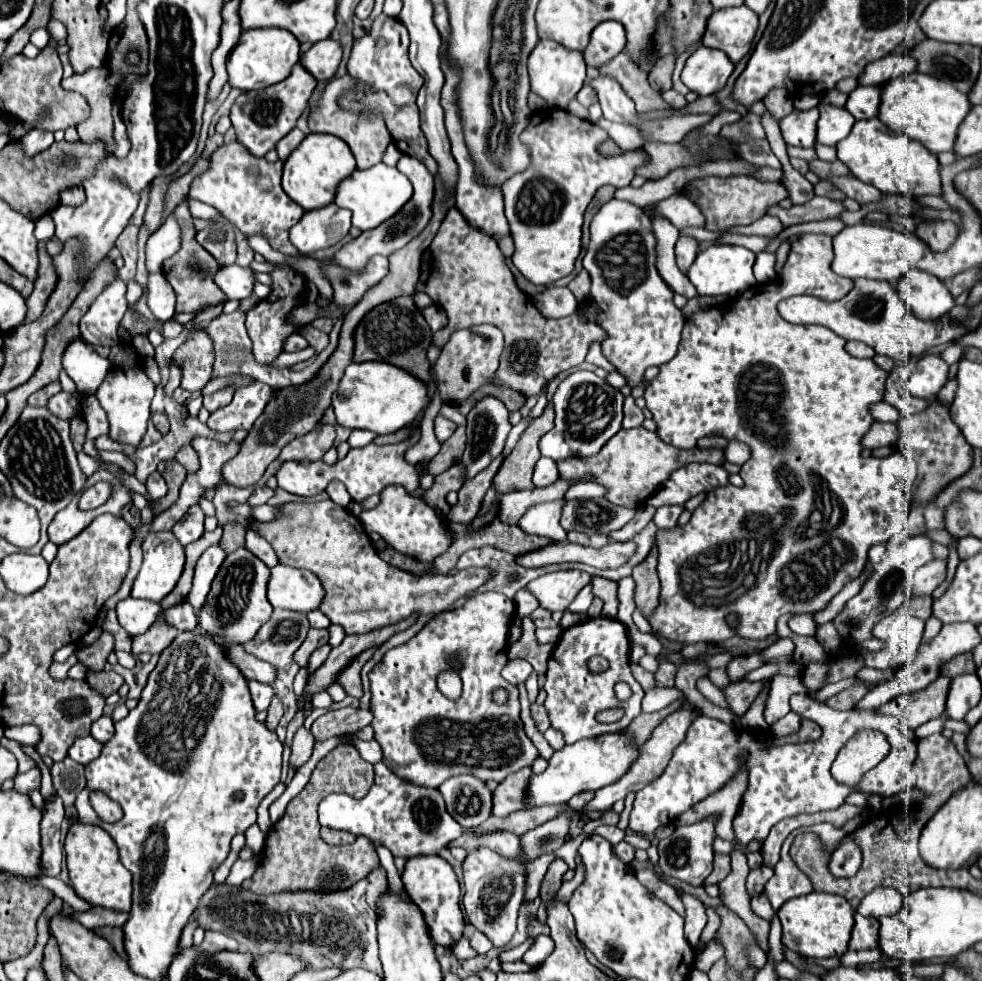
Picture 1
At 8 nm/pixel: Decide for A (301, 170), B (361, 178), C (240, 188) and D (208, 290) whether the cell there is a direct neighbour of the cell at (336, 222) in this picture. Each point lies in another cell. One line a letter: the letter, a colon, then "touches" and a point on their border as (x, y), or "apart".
A: touches (319, 207)
B: touches (345, 209)
C: touches (288, 233)
D: apart

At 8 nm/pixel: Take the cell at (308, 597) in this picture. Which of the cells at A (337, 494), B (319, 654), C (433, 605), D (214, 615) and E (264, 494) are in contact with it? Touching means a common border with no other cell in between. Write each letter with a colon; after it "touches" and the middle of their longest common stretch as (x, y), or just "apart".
A: apart
B: apart
C: touches (313, 573)
D: touches (266, 590)
E: apart

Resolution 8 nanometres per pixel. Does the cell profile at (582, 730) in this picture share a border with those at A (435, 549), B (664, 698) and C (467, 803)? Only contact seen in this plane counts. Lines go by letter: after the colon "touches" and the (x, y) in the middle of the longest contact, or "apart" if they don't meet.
A: apart
B: touches (641, 701)
C: apart

